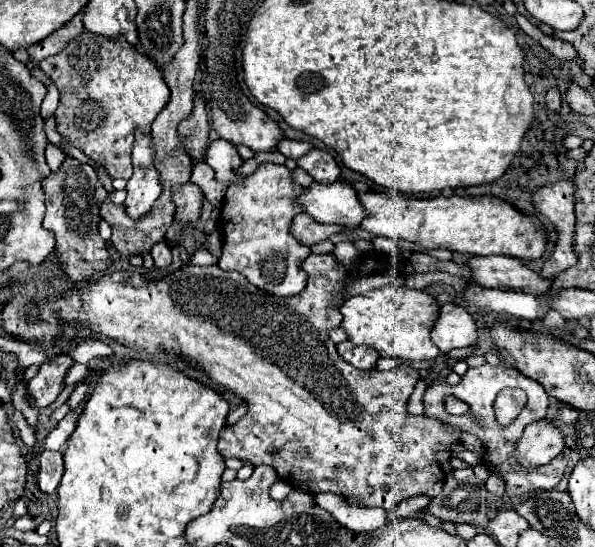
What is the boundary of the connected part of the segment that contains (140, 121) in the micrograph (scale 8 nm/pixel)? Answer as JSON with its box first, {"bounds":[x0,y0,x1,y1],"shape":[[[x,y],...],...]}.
{"bounds":[38,30,170,178],"shape":[[[84,30],[80,36],[76,36],[70,46],[66,46],[60,54],[44,58],[44,62],[38,64],[38,68],[54,80],[54,84],[60,90],[60,104],[56,110],[56,130],[62,138],[66,138],[74,148],[82,150],[86,156],[90,156],[96,164],[102,164],[110,178],[124,178],[132,176],[132,162],[130,152],[134,144],[134,132],[142,130],[144,134],[150,132],[150,124],[158,116],[158,112],[168,104],[170,90],[164,82],[162,74],[156,70],[154,62],[142,56],[132,44],[124,42],[120,36],[118,40],[108,40],[96,34],[90,34]]]}

